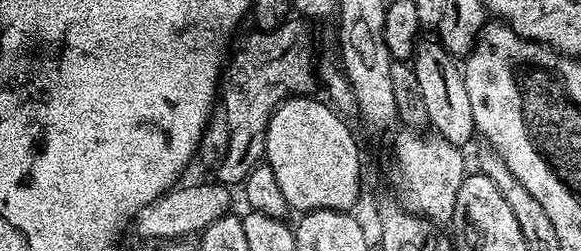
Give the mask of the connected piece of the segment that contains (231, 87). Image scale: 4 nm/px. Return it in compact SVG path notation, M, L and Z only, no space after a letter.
M289 19L284 22L283 25L279 25L276 29L266 29L263 31L252 31L252 34L249 35L248 38L245 39L244 42L240 45L240 50L237 51L236 54L231 54L230 60L226 65L226 72L222 77L222 106L226 109L226 114L229 119L230 125L230 143L229 147L226 150L225 158L222 159L221 165L219 168L215 170L214 176L215 180L219 182L221 185L226 185L229 187L236 187L243 183L251 173L256 170L256 166L261 164L265 160L266 154L264 148L266 147L266 139L268 138L268 124L270 123L270 119L274 114L276 114L276 109L279 105L281 105L284 101L289 101L292 97L303 97L305 95L311 94L313 92L312 88L317 88L318 85L318 69L314 64L312 66L312 37L307 33L304 29L299 29L298 26L295 25L295 20Z

